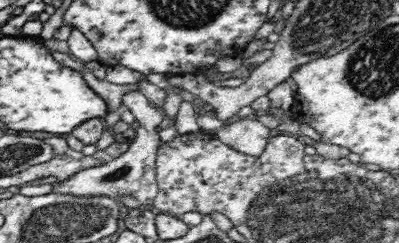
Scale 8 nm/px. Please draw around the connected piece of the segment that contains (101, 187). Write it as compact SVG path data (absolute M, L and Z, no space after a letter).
M140 91L124 95L122 104L132 111L138 123L135 137L126 153L102 166L75 172L68 178L58 181L52 185L52 193L69 194L74 198L114 198L116 200L122 196L132 196L140 202L142 207L153 209L153 202L158 192L155 159L161 143L156 126L161 123L163 117Z

